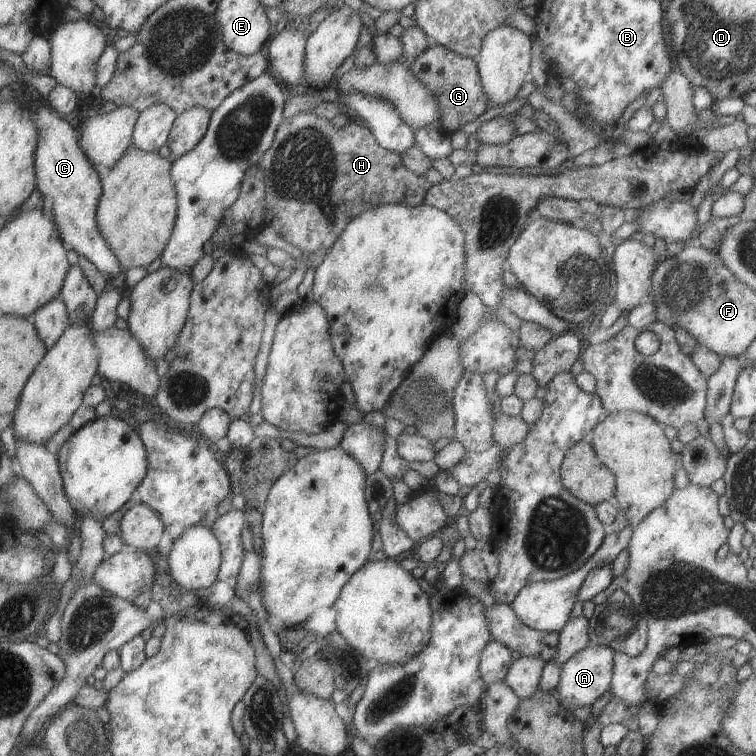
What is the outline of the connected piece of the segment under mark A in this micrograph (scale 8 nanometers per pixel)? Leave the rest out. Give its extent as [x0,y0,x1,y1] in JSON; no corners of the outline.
[554,644,615,708]

